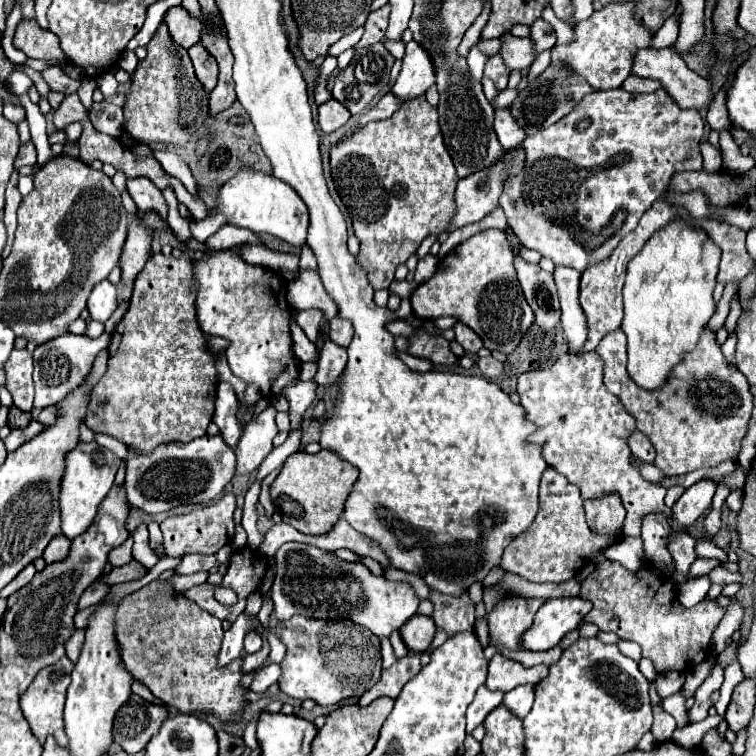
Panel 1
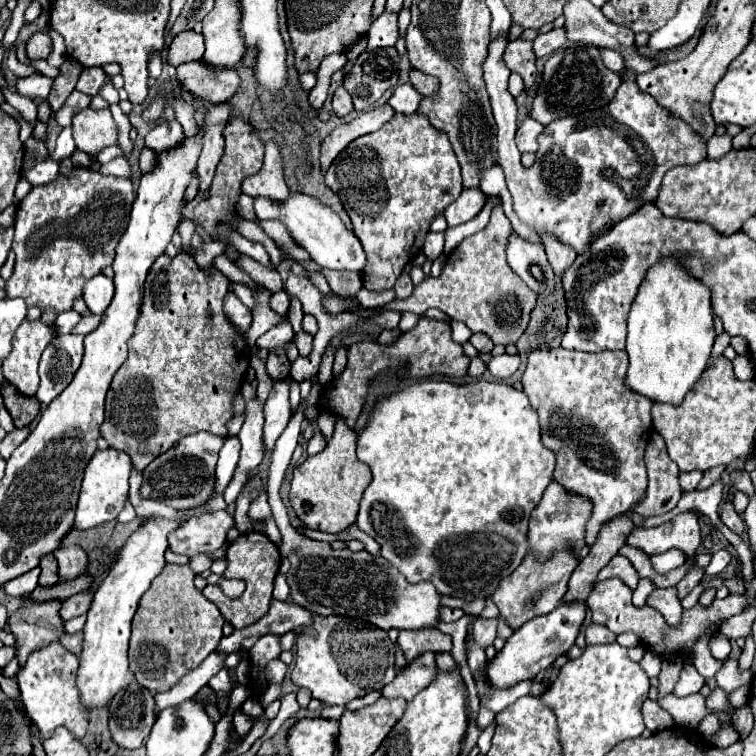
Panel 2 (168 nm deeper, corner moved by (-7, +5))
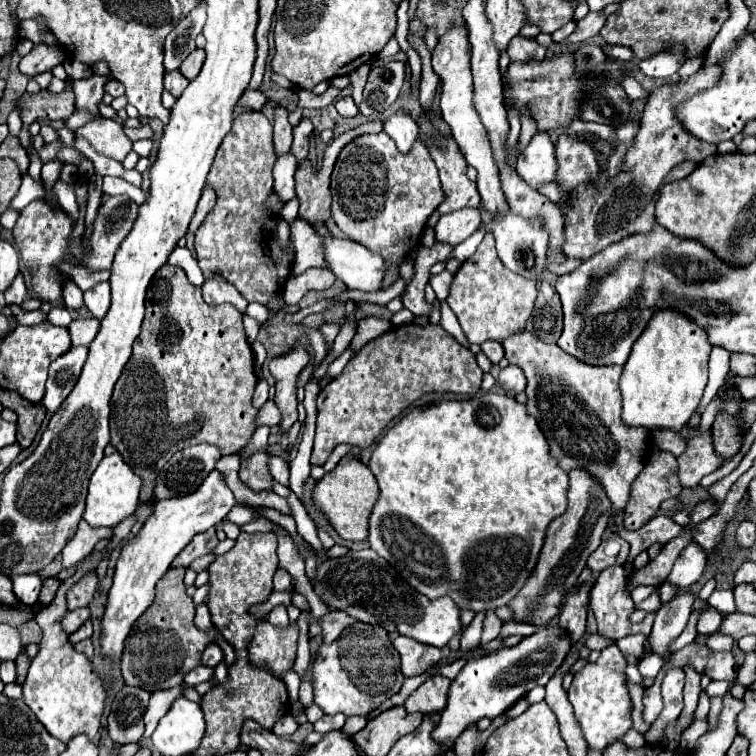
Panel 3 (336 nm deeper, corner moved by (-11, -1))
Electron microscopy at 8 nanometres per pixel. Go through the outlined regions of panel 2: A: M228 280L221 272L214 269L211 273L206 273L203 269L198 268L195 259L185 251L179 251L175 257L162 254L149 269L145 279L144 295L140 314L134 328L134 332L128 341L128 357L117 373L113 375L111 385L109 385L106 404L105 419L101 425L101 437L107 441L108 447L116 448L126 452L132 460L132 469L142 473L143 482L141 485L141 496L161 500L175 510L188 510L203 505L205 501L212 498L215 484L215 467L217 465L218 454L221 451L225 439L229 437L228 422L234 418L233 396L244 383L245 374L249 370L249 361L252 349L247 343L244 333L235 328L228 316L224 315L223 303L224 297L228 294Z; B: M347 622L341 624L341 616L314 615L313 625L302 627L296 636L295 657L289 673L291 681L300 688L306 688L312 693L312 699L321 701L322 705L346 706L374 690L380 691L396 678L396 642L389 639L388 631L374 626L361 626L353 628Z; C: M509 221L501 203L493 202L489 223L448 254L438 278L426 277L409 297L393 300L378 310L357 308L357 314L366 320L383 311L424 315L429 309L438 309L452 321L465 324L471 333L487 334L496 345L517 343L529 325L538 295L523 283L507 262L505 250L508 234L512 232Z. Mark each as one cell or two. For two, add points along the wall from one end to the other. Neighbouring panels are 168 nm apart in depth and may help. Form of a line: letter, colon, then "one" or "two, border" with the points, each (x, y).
A: two, border (224, 439), (221, 436), (203, 430), (183, 436), (161, 453), (142, 473)
B: one
C: one

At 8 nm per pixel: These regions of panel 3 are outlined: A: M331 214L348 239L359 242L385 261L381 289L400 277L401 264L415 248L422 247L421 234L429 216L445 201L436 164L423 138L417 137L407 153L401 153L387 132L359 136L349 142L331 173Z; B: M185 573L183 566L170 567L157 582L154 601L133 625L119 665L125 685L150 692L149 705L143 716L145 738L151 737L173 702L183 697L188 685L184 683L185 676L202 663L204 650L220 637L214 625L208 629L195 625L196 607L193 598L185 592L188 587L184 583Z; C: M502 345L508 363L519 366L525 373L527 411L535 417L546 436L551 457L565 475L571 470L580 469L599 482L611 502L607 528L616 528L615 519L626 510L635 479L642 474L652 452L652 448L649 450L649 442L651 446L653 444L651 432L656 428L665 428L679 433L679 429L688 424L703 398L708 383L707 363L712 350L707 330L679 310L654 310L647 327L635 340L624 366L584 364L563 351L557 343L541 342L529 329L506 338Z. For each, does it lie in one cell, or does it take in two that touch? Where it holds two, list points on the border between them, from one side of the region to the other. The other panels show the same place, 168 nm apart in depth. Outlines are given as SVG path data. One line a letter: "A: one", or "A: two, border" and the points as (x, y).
A: one
B: two, border (184, 683), (166, 689), (158, 689), (150, 693)
C: two, border (624, 366), (619, 376), (621, 417), (629, 425), (646, 426), (651, 431)

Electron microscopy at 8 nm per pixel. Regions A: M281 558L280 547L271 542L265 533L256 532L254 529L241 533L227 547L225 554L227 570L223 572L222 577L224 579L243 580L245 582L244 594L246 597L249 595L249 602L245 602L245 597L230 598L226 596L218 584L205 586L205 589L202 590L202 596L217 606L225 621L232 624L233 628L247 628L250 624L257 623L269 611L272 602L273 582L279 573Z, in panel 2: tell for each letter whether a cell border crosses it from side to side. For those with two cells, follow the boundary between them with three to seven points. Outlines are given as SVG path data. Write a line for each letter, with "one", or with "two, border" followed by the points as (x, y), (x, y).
A: one

